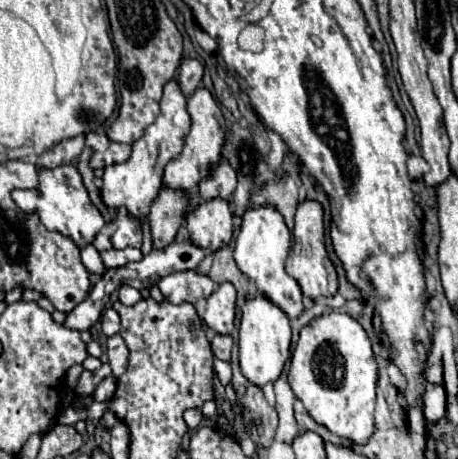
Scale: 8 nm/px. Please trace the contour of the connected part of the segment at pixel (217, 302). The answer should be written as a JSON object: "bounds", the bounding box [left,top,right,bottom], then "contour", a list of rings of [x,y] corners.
{"bounds":[203,283,237,335],"contour":[[[221,283],[207,299],[203,321],[209,329],[221,335],[229,335],[235,325],[235,301],[237,293],[231,283]]]}

